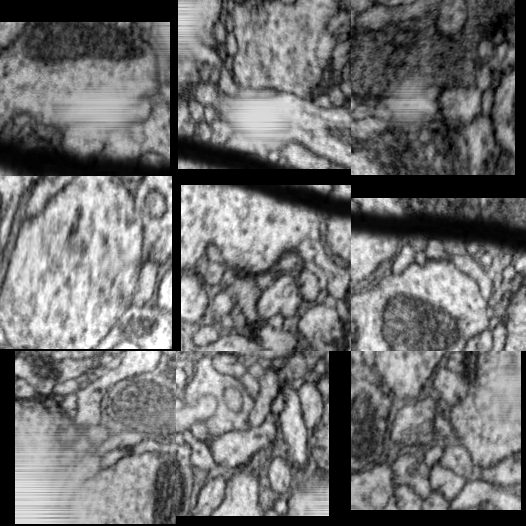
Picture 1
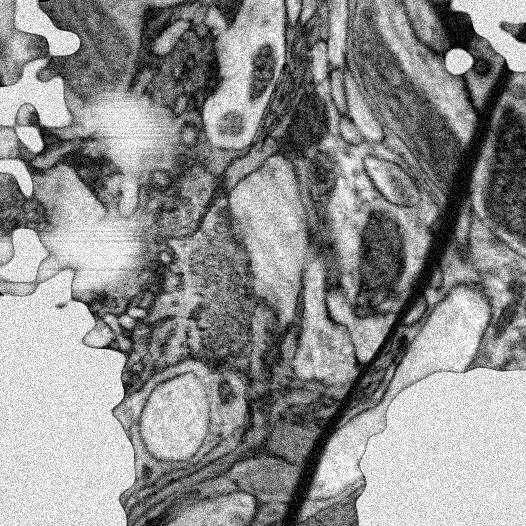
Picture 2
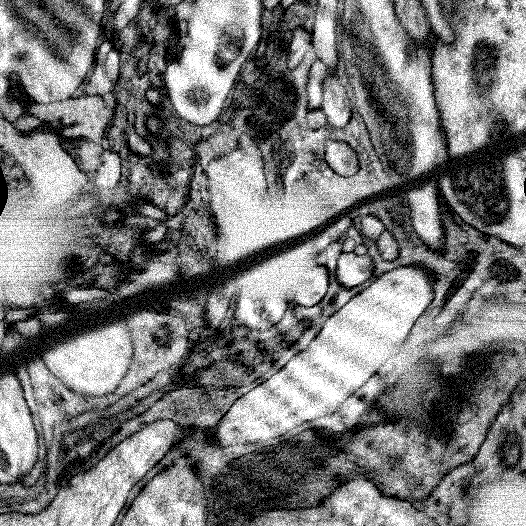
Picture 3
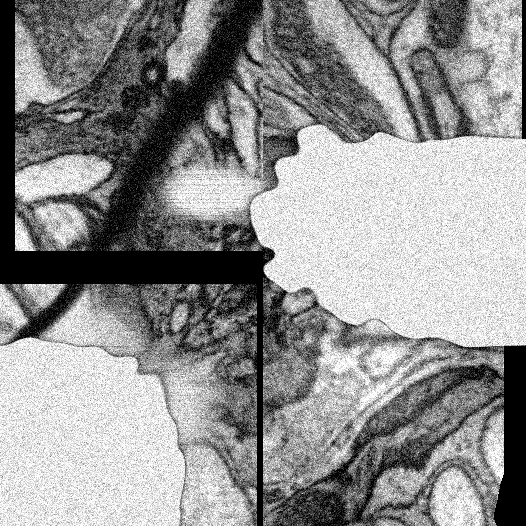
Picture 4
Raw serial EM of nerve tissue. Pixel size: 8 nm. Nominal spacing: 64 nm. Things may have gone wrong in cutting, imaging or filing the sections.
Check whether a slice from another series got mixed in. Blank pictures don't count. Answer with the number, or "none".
1

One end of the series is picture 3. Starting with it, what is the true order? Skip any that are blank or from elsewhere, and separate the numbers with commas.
3, 2, 4

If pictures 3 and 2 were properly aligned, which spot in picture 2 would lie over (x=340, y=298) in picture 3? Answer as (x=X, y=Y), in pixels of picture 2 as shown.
(x=402, y=345)

